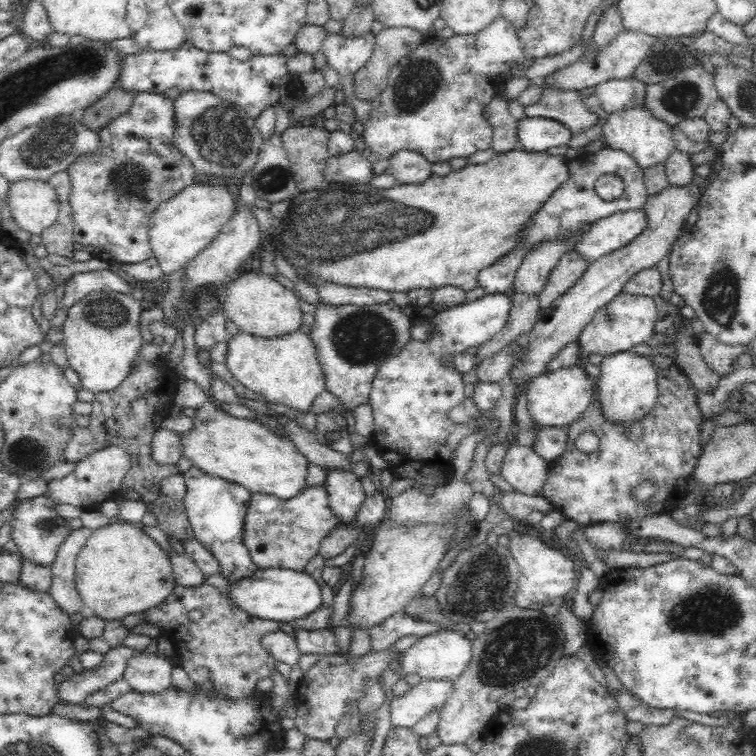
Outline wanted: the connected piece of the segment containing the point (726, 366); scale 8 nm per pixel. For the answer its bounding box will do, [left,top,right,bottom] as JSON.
[697,330,748,377]

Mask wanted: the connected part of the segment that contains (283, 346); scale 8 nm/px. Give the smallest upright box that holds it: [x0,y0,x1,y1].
[226,330,325,412]

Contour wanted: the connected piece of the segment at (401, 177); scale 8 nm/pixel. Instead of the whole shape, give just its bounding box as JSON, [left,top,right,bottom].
[388,150,432,184]

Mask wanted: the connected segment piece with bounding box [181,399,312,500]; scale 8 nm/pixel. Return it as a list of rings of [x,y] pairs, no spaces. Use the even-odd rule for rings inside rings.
[[[211,399],[196,409],[193,424],[193,430],[181,436],[182,457],[206,475],[238,484],[251,494],[273,495],[284,500],[308,488],[306,475],[312,465],[287,436],[276,436],[267,425],[253,420],[230,416],[218,409]]]

